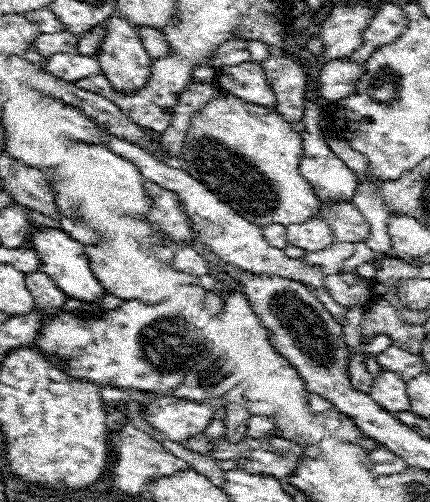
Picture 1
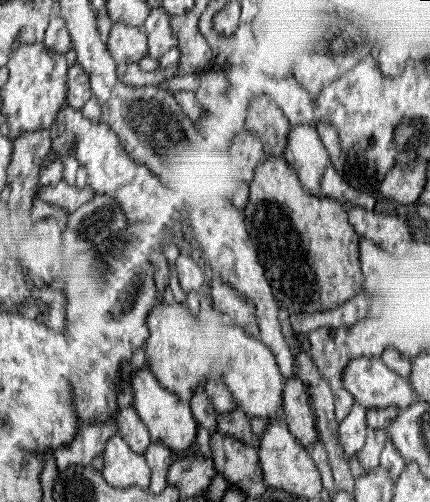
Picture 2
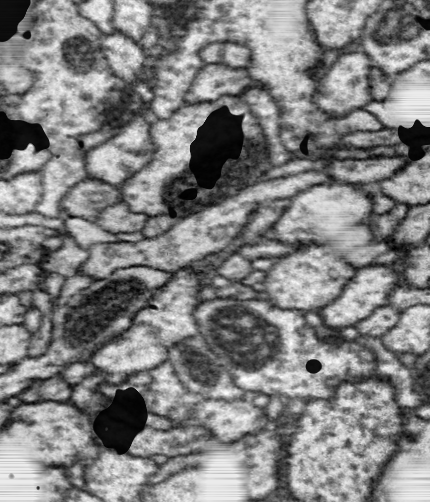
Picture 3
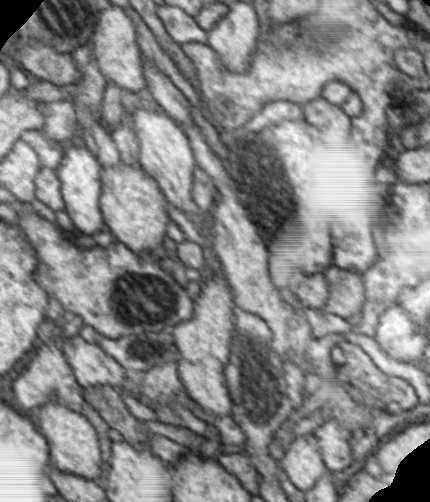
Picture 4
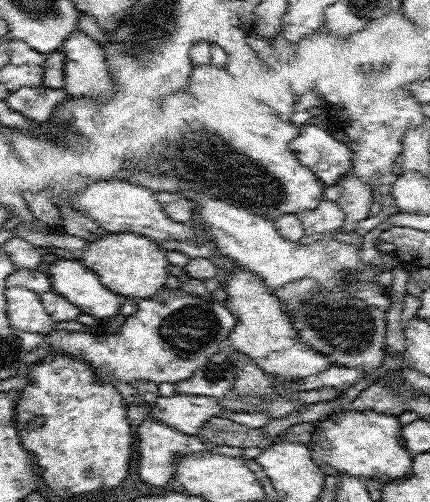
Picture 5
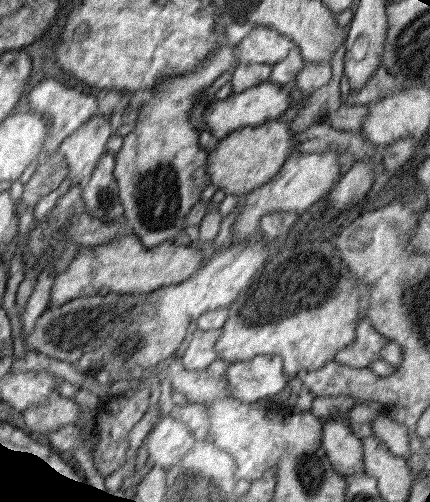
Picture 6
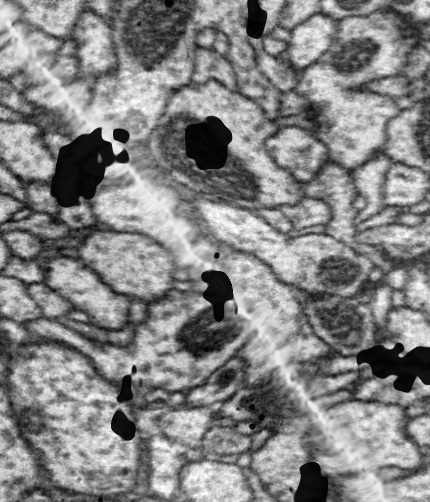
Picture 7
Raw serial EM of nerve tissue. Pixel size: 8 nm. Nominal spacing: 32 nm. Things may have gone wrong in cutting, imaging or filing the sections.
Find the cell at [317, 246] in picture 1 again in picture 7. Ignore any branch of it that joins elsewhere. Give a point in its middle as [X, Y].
[311, 212]

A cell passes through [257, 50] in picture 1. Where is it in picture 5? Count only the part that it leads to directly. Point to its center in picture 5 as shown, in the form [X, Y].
[219, 57]

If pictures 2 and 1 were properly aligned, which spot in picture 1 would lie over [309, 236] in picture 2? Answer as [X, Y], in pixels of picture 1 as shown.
[258, 156]

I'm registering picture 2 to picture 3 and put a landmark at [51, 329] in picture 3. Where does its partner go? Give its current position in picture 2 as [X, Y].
[141, 83]

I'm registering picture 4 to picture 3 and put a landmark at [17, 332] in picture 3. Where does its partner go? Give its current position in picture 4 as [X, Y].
[303, 450]

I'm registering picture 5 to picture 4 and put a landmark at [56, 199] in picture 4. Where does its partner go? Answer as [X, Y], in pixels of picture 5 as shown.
[70, 311]

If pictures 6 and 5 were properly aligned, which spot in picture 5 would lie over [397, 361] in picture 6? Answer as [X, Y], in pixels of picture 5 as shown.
[205, 43]

